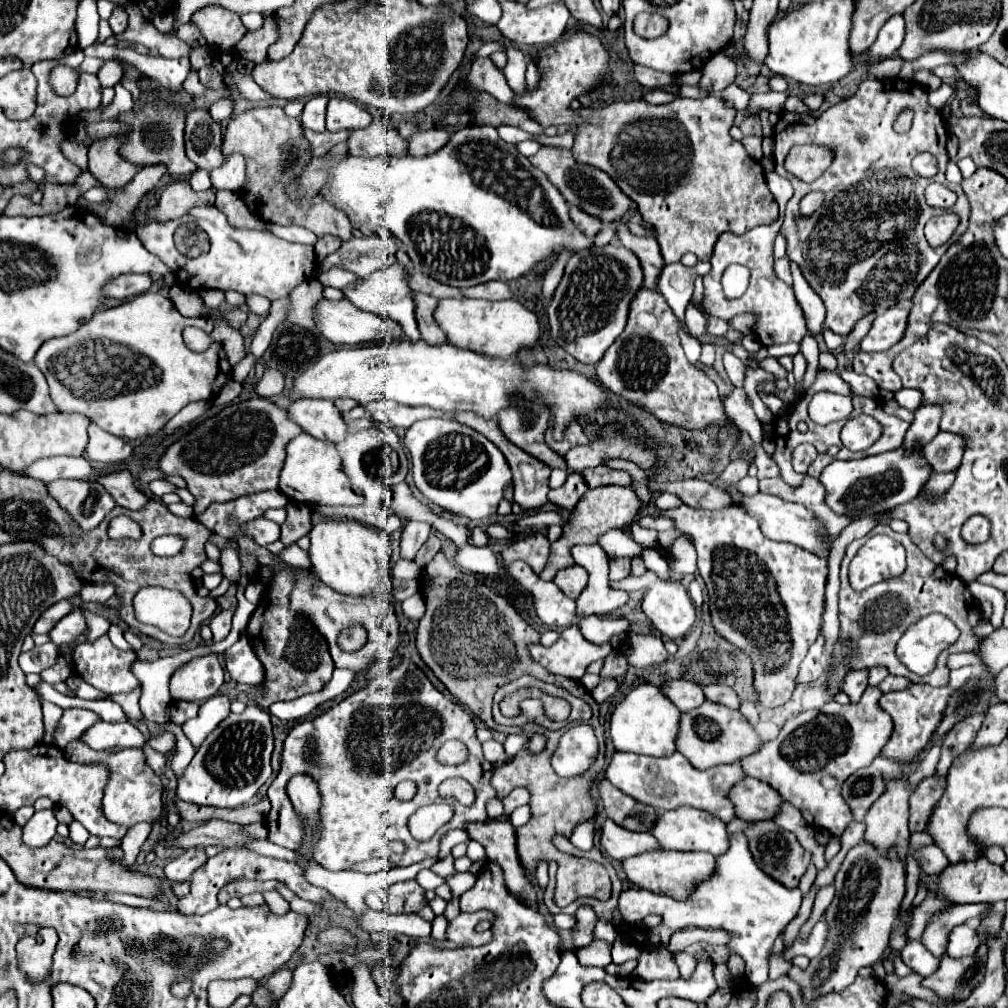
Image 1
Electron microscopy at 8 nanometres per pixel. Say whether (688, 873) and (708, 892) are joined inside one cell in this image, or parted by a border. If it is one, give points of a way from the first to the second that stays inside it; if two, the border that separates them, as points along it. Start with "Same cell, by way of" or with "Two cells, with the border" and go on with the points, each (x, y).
Two cells, with the border (677, 901), (685, 902), (687, 899), (690, 899), (701, 883), (708, 882), (716, 874), (716, 870), (719, 869), (717, 862)

